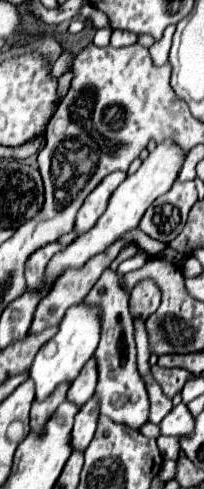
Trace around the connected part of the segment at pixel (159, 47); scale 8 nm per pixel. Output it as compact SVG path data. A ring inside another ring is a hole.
M170 25L169 28L165 28L163 32L163 38L157 40L149 52L151 52L151 58L153 58L153 64L155 66L163 66L167 62L167 54L169 54L169 48L171 48L171 38L175 32L176 26Z

